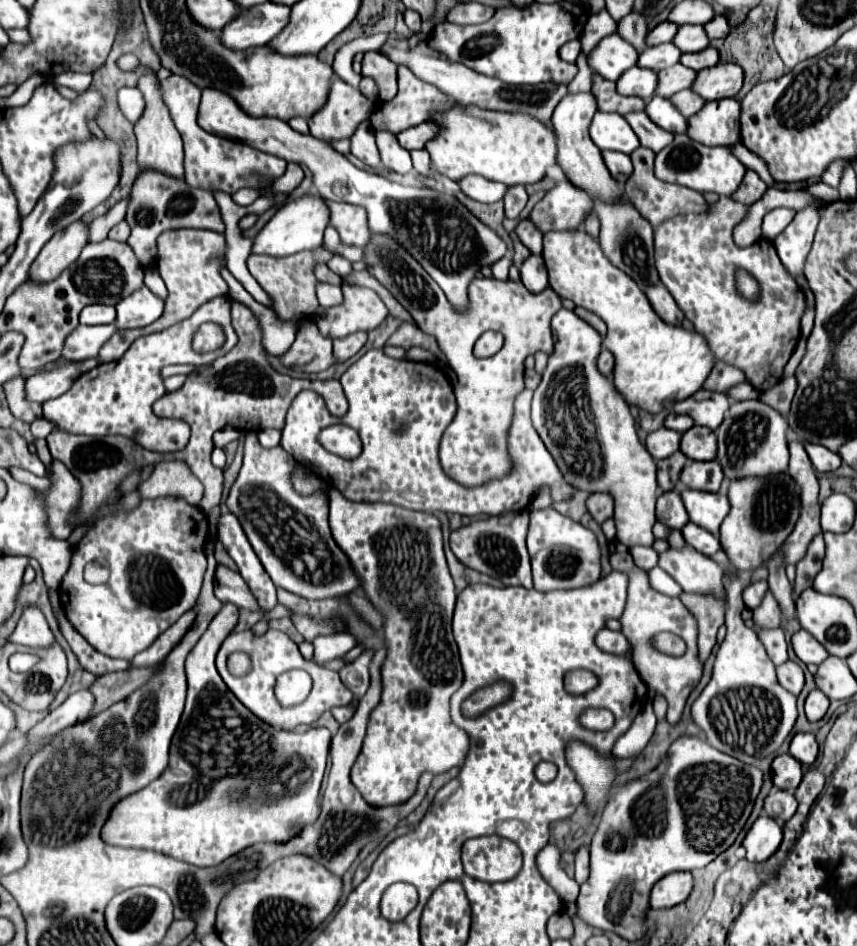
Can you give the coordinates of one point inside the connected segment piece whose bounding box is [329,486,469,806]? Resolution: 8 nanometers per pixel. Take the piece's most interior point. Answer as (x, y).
(398, 553)

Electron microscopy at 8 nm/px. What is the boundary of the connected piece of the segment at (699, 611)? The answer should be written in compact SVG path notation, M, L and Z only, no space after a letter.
M681 592L679 600L697 620L698 657L699 662L704 663L716 644L718 629L725 622L725 600L709 594L687 594L687 592Z

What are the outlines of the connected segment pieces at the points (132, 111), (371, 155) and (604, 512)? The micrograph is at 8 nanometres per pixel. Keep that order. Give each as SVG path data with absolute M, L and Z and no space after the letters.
M121 88L117 92L119 98L119 108L129 118L129 122L137 122L137 118L143 114L145 101L142 93L137 88Z
M369 120L361 122L351 136L351 154L365 162L367 166L377 166L379 164L379 150L375 144L375 130L369 124Z
M605 492L591 494L589 500L587 500L587 508L589 508L589 514L599 524L603 524L607 518L613 516L613 496L611 494L605 494Z

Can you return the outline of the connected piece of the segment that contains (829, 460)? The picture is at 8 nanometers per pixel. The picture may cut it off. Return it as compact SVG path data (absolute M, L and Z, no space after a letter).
M805 442L805 450L807 450L809 460L813 462L815 470L819 470L819 472L833 472L833 470L837 470L837 468L839 468L839 464L841 464L839 454L837 454L837 452L827 450L825 446Z

